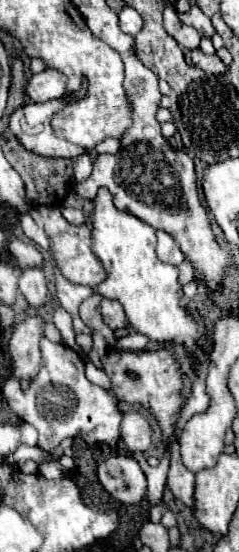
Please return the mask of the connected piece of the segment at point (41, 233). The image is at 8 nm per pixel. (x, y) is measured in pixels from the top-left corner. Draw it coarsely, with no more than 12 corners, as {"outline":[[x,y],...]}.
{"outline":[[29,214],[21,216],[25,236],[45,252],[51,250],[49,236]]}

